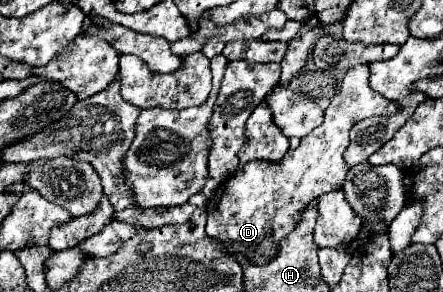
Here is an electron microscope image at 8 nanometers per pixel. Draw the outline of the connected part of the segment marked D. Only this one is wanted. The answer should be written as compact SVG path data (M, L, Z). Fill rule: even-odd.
M367 65L351 67L345 73L339 93L325 109L325 121L311 131L311 135L303 137L297 149L287 151L279 167L271 167L271 163L251 163L251 167L245 167L241 173L217 187L215 195L207 203L207 235L217 239L227 255L241 253L253 265L267 265L279 251L279 241L295 229L299 215L307 205L319 195L343 187L349 171L343 153L349 145L351 127L365 117L393 115L397 111L397 103L371 91ZM263 249L269 249L269 257L263 255Z

